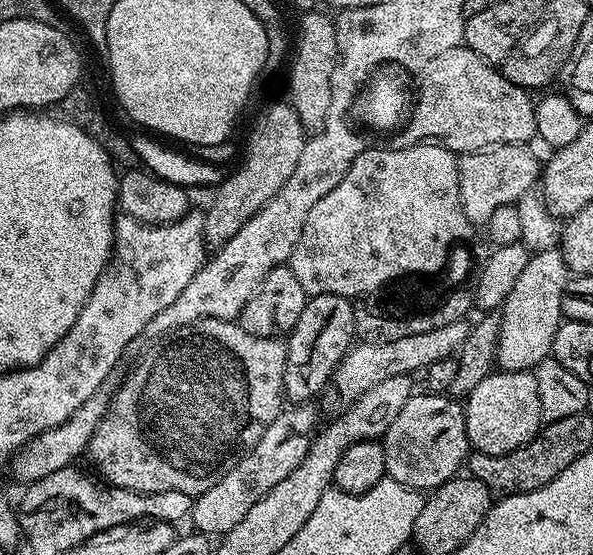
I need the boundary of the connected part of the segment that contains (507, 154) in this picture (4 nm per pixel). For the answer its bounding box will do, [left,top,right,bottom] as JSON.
[458,144,541,224]

